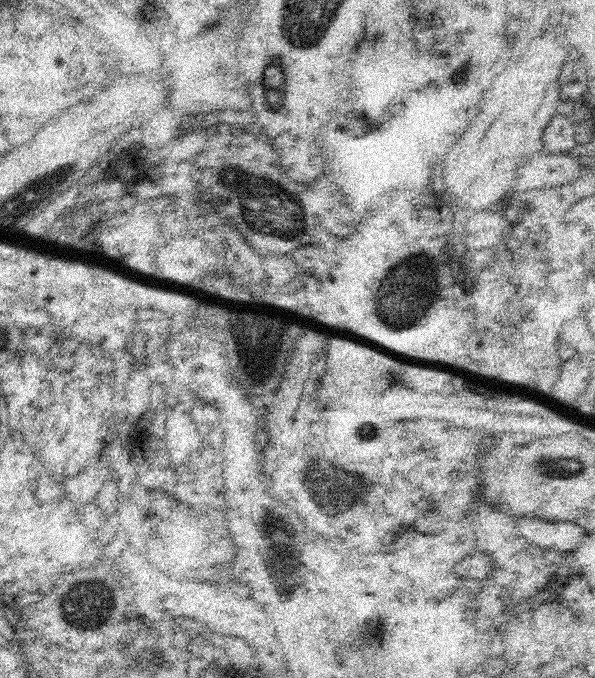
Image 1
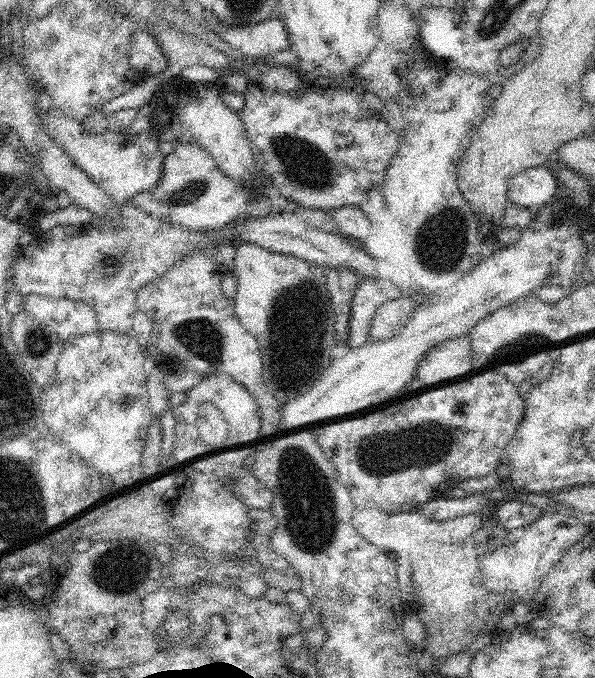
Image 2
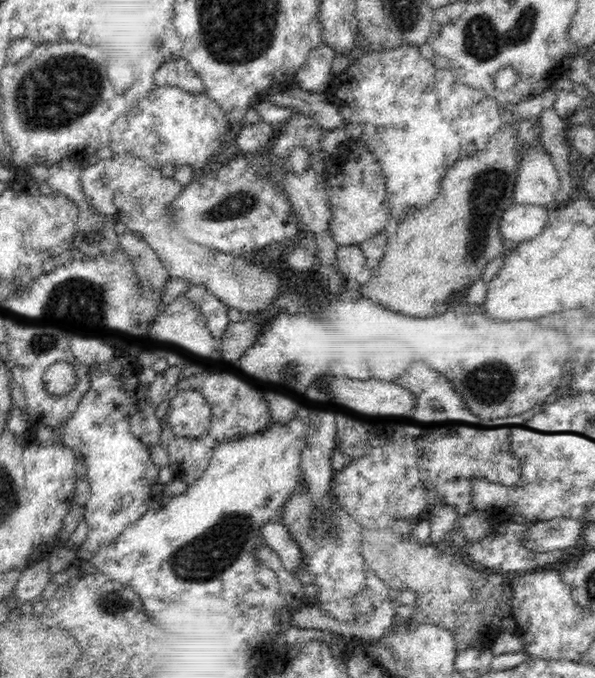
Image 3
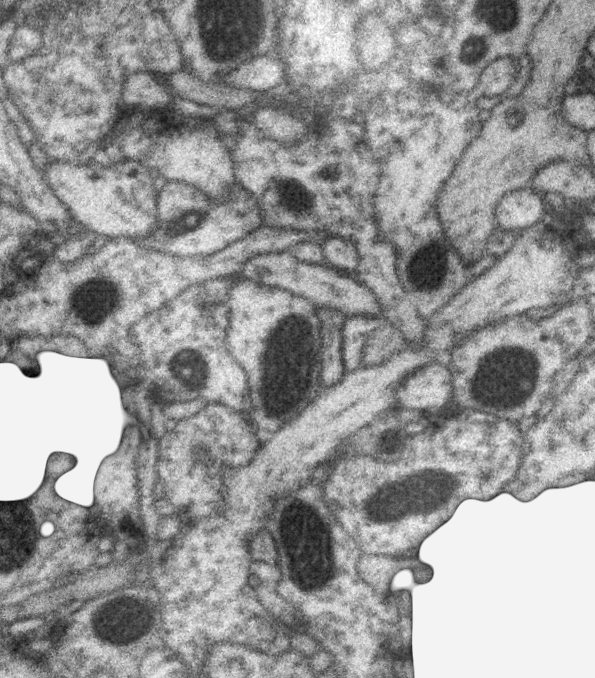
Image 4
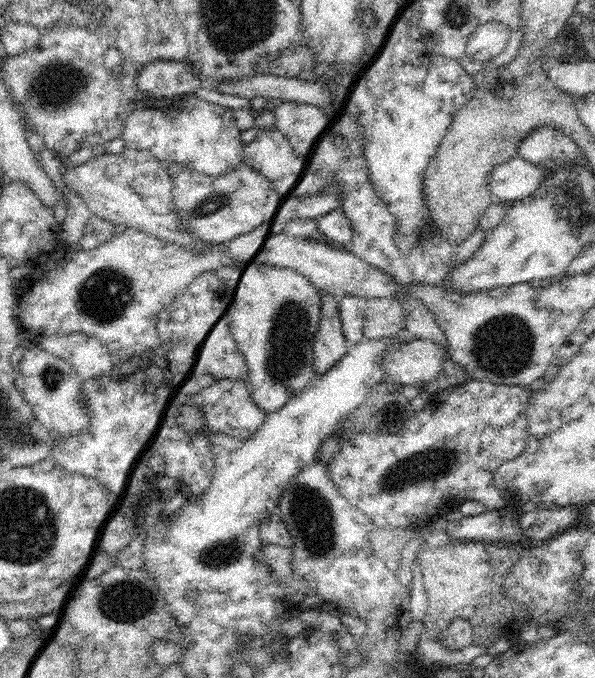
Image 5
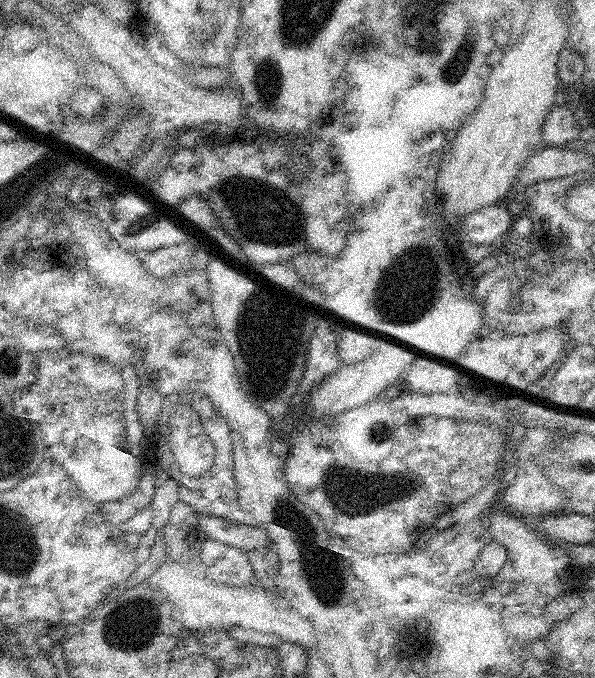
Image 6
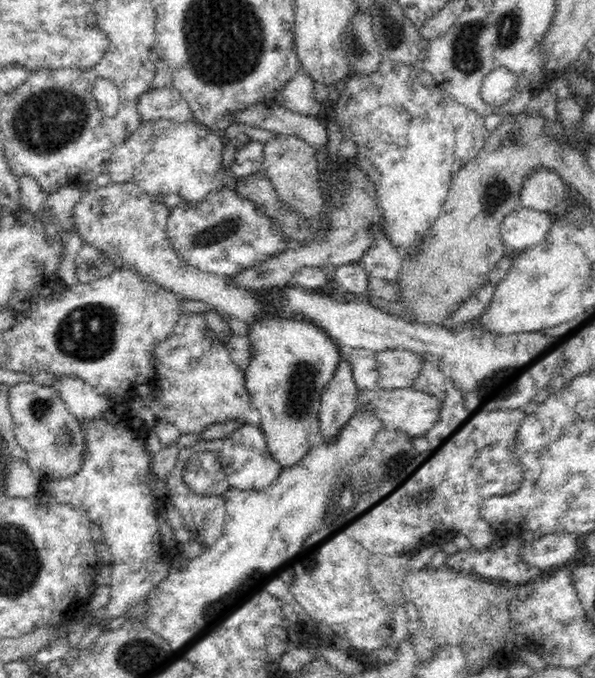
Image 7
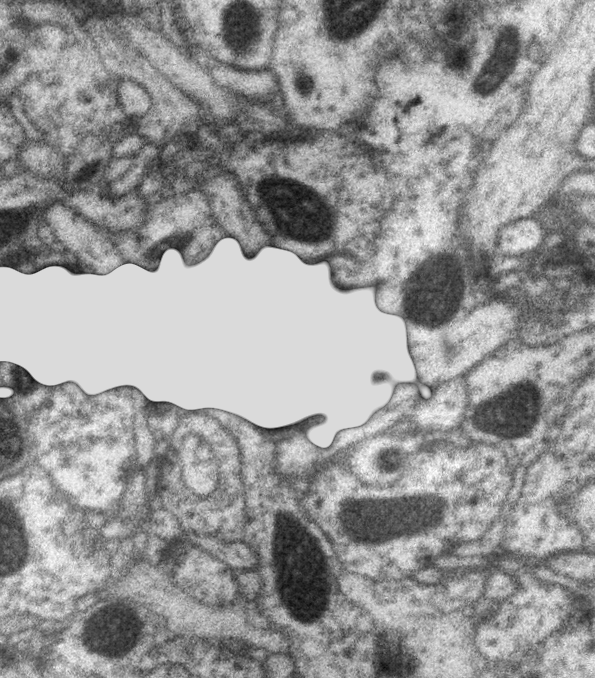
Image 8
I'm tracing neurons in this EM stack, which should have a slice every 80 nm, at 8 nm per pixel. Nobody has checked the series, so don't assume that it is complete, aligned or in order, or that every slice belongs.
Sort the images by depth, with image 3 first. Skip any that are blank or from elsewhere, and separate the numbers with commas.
3, 7, 5, 4, 2, 8, 6, 1

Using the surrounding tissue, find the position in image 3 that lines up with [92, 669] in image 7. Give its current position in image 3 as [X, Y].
[62, 614]

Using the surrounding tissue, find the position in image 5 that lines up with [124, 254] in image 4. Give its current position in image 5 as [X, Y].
[135, 247]

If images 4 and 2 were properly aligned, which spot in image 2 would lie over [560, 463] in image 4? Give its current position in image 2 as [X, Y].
[564, 419]

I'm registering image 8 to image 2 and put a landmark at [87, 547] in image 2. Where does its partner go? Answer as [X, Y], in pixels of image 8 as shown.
[81, 607]

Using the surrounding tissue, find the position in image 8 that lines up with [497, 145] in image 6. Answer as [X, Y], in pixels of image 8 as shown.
[527, 161]

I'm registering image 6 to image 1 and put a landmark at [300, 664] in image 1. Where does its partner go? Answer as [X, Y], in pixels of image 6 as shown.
[345, 674]

